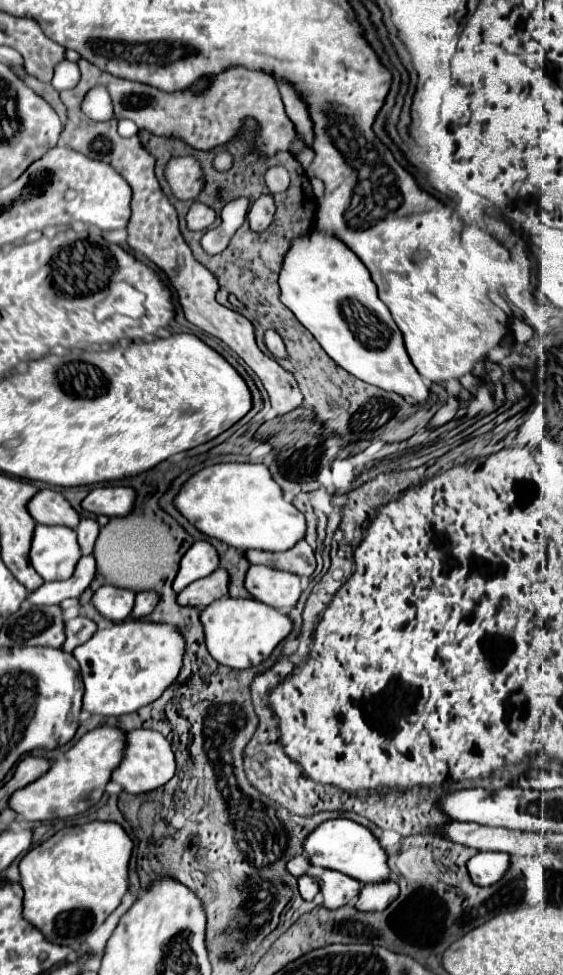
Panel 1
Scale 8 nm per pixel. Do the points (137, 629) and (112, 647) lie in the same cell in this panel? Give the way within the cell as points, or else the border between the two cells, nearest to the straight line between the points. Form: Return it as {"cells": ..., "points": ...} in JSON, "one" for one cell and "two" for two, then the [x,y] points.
{"cells":"one","points":[[126,631]]}

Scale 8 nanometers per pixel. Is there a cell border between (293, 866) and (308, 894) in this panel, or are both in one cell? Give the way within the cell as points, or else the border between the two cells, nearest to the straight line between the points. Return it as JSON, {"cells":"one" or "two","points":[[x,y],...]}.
{"cells":"two","points":[[298,879],[300,876],[303,876],[307,873],[316,874]]}

